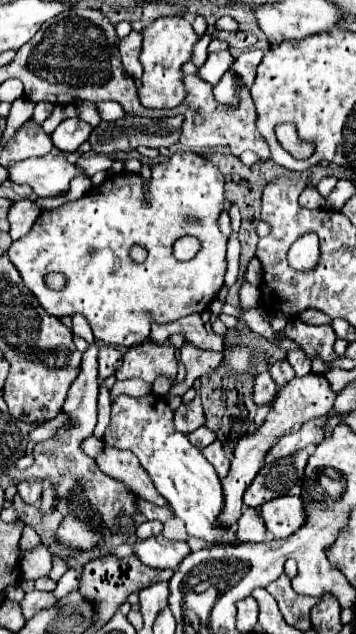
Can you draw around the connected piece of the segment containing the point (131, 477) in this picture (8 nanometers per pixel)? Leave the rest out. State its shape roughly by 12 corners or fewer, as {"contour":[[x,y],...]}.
{"contour":[[106,447],[96,463],[142,499],[168,505],[134,453]]}

